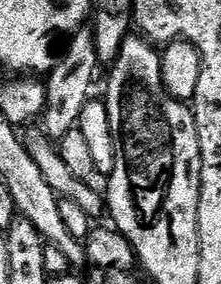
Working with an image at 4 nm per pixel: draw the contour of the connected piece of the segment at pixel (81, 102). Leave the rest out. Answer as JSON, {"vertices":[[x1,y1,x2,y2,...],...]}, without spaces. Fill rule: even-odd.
{"vertices":[[79,28,73,31,70,40,66,55,57,59,45,79,46,113,41,119,40,126,46,137,51,140,61,140,68,136,68,132,75,130,83,121,86,105,92,99,90,89,94,86,94,77,98,74,98,66,100,67,93,29]]}

